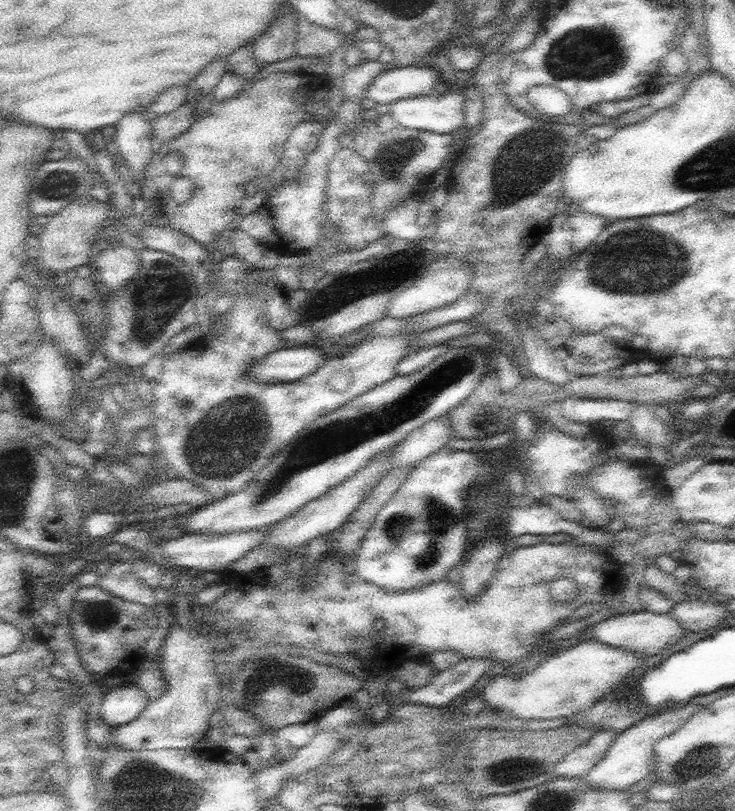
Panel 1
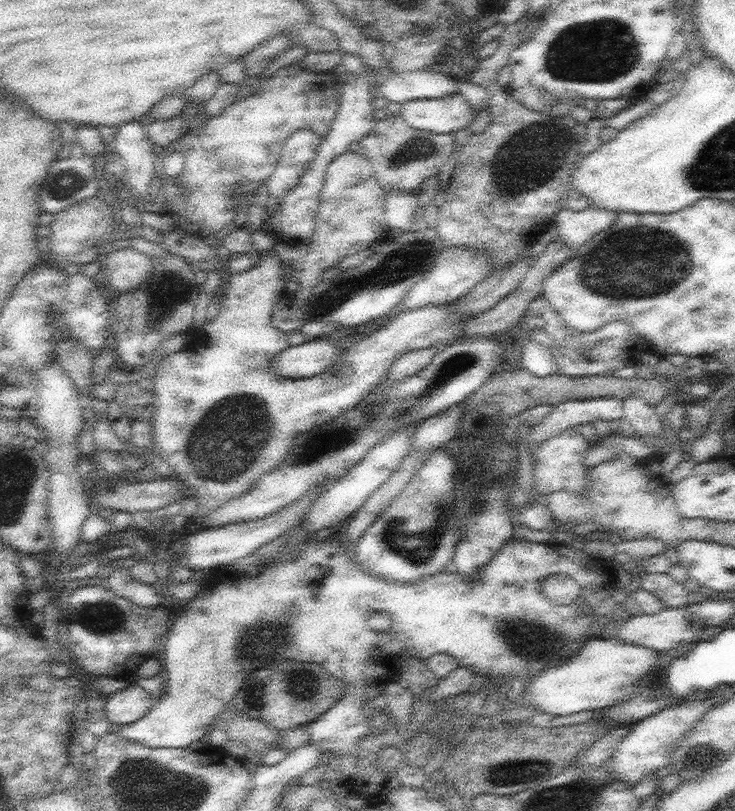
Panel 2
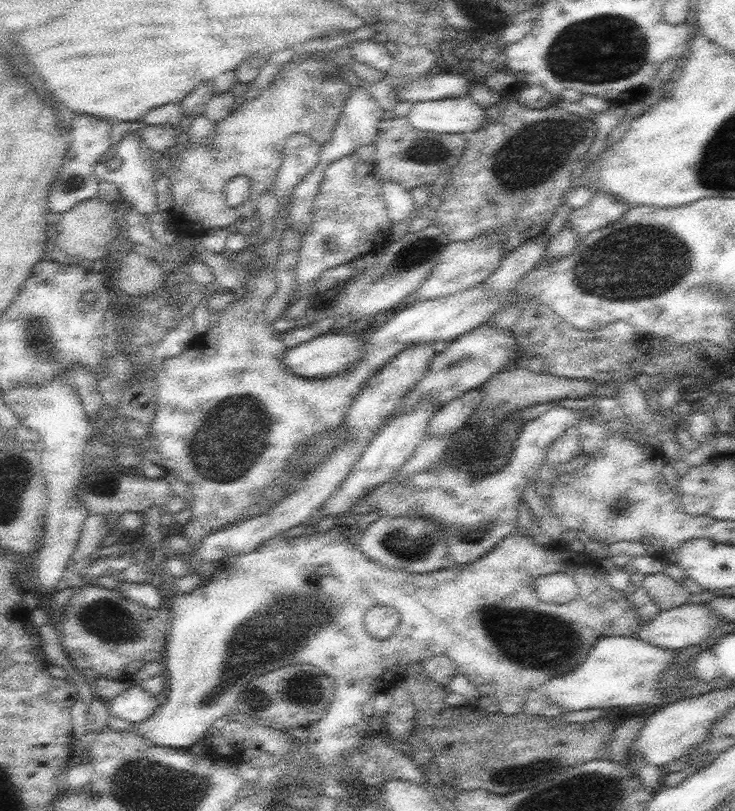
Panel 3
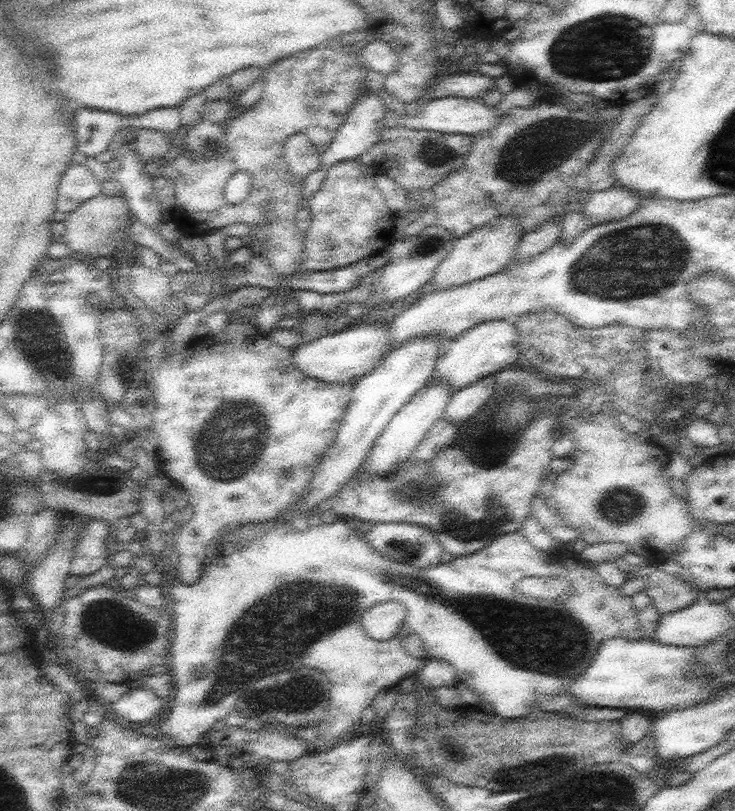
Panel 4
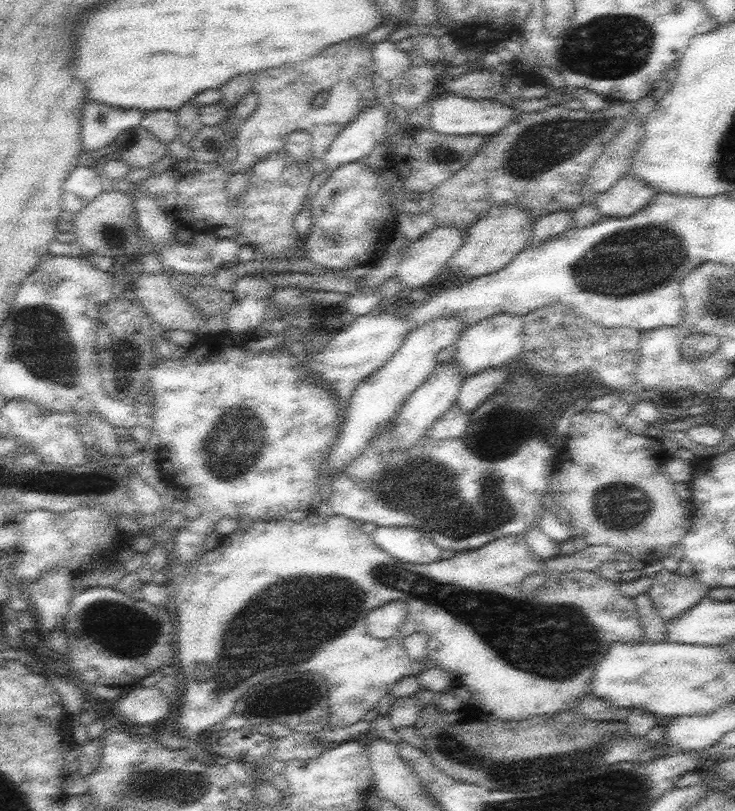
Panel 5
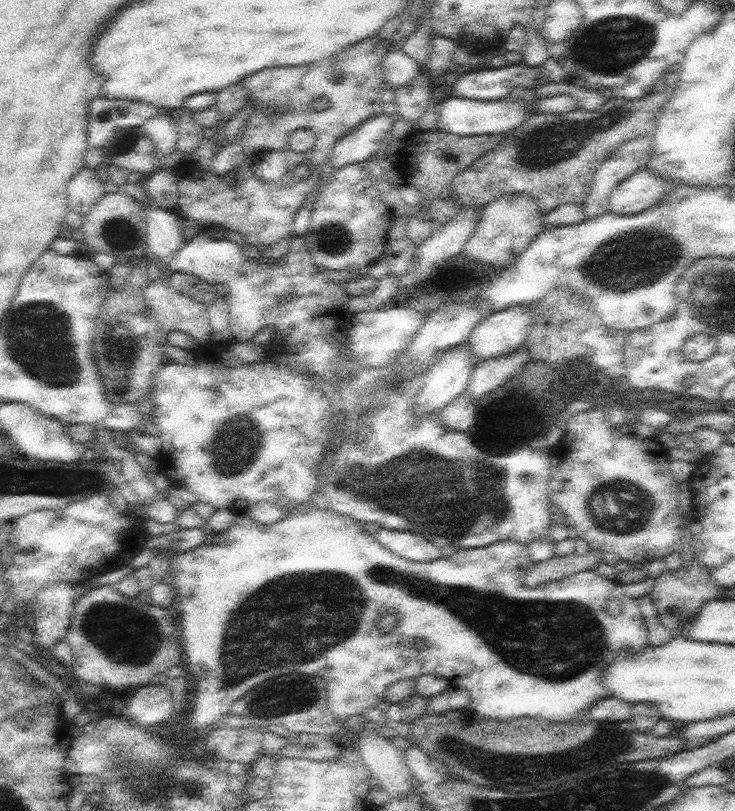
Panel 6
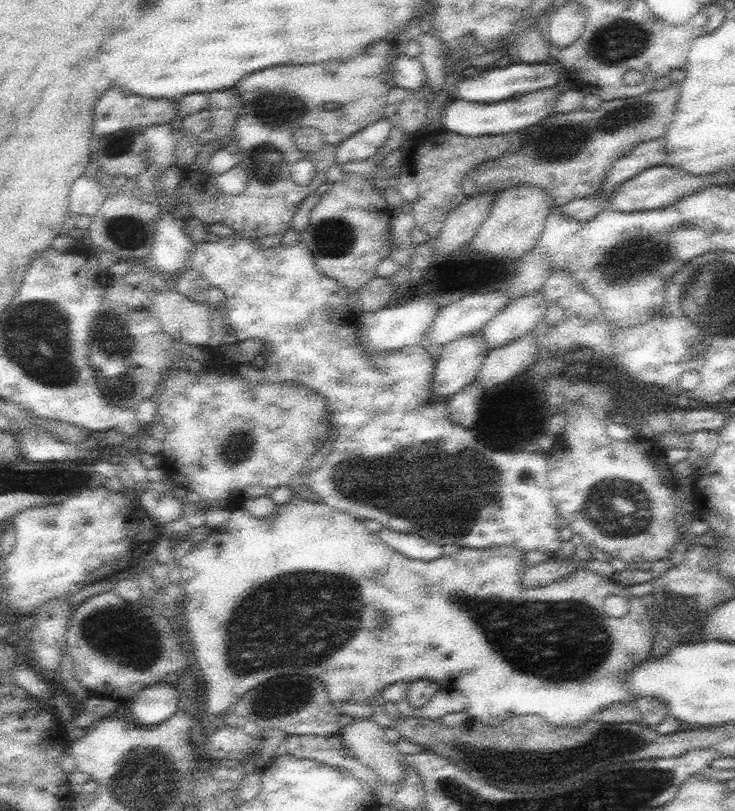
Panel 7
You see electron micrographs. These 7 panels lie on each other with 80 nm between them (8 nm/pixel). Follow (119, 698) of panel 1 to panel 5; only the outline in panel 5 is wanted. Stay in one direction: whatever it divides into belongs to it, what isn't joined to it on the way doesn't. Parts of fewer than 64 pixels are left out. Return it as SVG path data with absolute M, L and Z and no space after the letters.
M139 685L125 690L119 699L120 717L124 722L136 724L154 724L162 718L168 718L171 702L156 685L142 688Z

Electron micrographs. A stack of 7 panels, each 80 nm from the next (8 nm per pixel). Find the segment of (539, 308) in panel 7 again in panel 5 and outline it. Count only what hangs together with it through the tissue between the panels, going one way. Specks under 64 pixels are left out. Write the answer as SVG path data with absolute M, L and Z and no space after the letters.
M499 314L469 326L455 342L454 357L448 362L458 364L465 380L485 368L500 367L521 359L523 354L525 315Z

